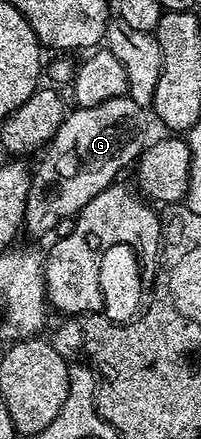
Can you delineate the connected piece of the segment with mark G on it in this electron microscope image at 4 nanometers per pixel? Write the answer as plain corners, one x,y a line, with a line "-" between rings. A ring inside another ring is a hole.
128,95
110,98
97,107
81,107
71,110
62,122
60,129
51,139
40,165
31,174
28,201
25,202
25,221
23,228
34,237
44,237
60,223
81,214
84,205
90,203
104,189
113,184
121,175
123,167
130,166
145,150
146,141
142,135
146,129
145,110
136,105

